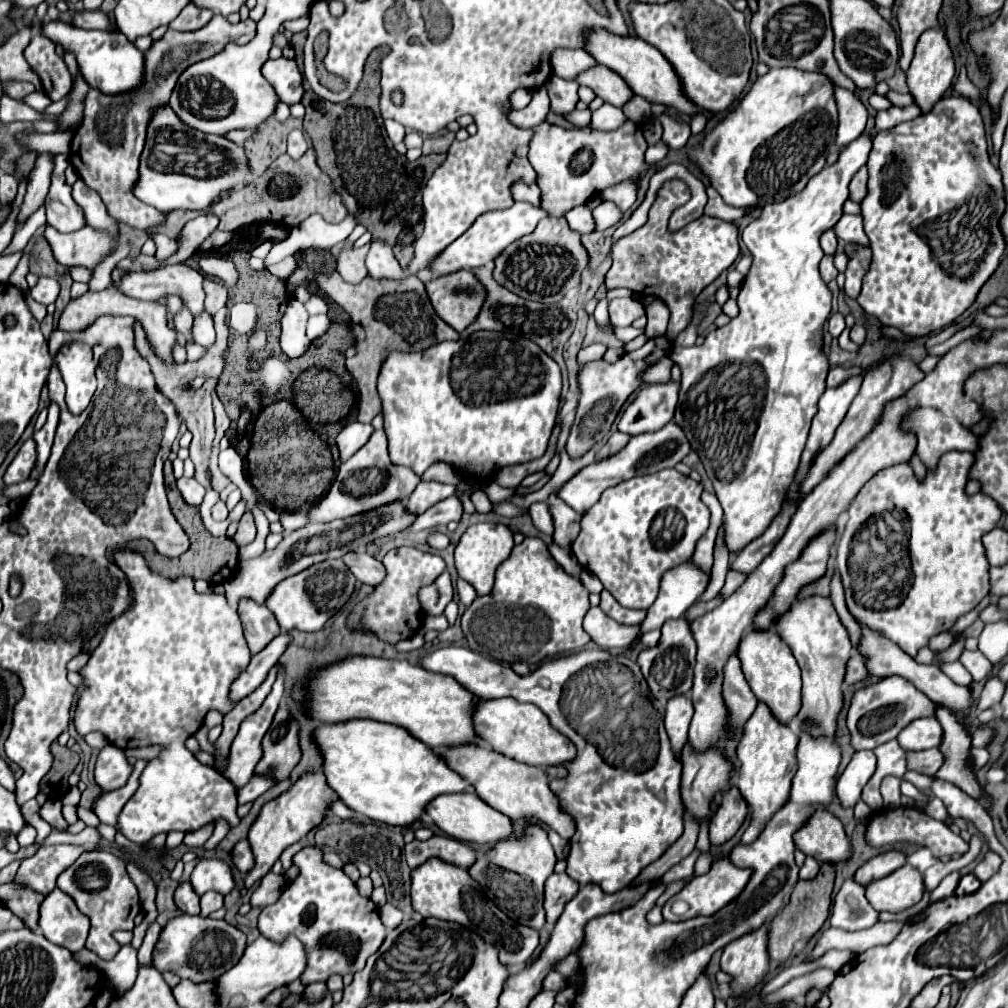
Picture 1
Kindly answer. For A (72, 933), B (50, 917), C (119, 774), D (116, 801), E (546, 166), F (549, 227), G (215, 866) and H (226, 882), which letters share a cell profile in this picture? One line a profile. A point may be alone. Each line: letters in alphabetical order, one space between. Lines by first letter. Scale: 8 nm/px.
A B
C
D
E
F
G H

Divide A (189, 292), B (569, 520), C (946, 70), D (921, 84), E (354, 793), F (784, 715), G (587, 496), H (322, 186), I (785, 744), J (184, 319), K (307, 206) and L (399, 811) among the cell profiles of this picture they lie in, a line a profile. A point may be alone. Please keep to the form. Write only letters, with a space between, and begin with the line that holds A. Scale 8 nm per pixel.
A
B
C D
E L
F
G
H K
I
J

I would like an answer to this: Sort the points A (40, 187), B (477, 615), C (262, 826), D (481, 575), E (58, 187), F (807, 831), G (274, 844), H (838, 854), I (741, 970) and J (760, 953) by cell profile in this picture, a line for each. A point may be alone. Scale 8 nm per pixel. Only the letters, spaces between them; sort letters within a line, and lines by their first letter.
A
B
C G
D
E
F H
I J

